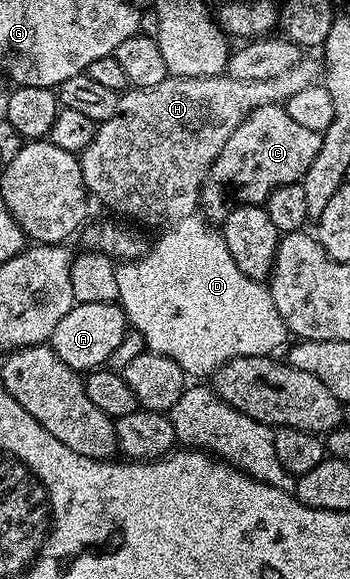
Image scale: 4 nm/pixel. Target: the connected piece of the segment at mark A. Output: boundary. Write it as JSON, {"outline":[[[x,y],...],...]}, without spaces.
{"outline":[[[78,302],[55,324],[55,332],[49,337],[48,345],[71,369],[88,372],[104,367],[109,357],[123,344],[127,333],[127,319],[117,302],[103,304],[83,304]]]}

